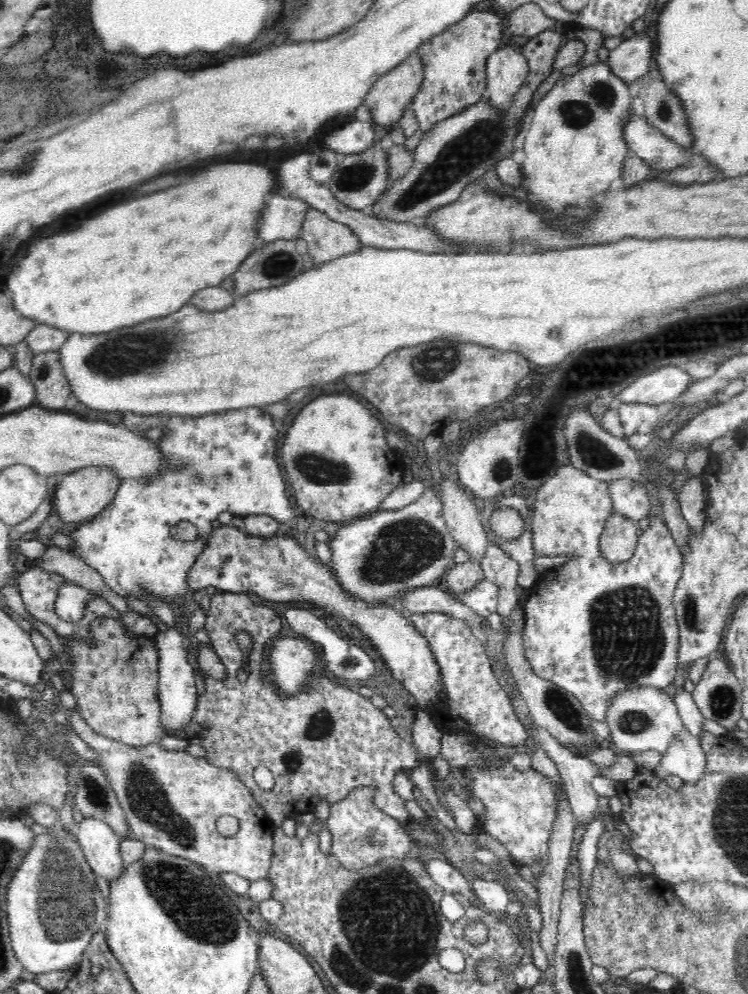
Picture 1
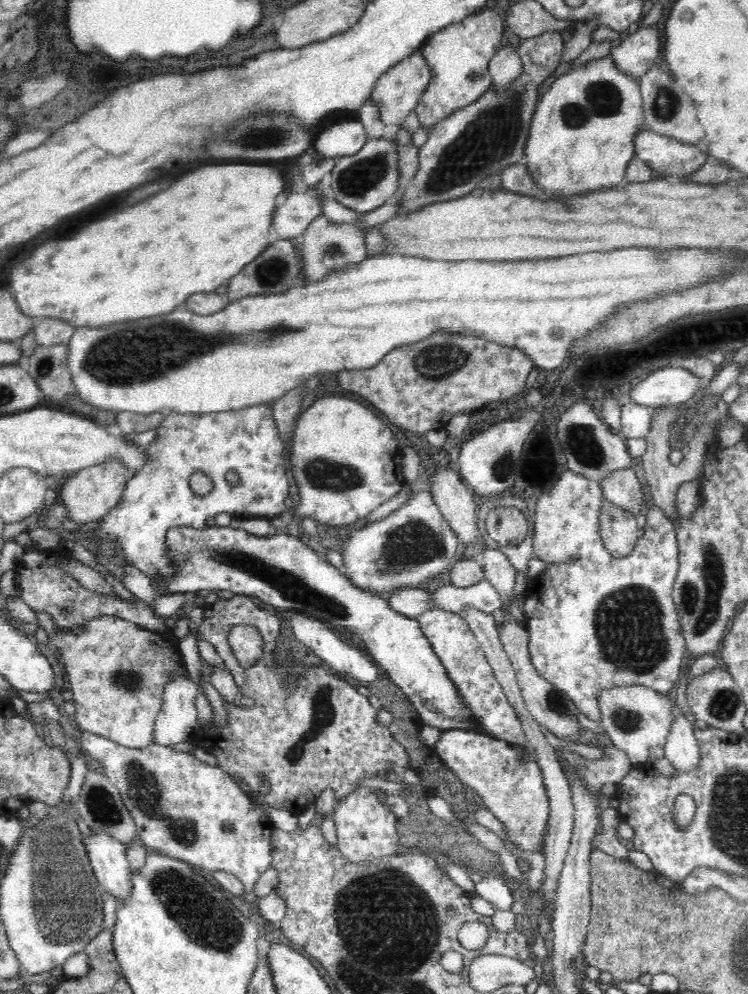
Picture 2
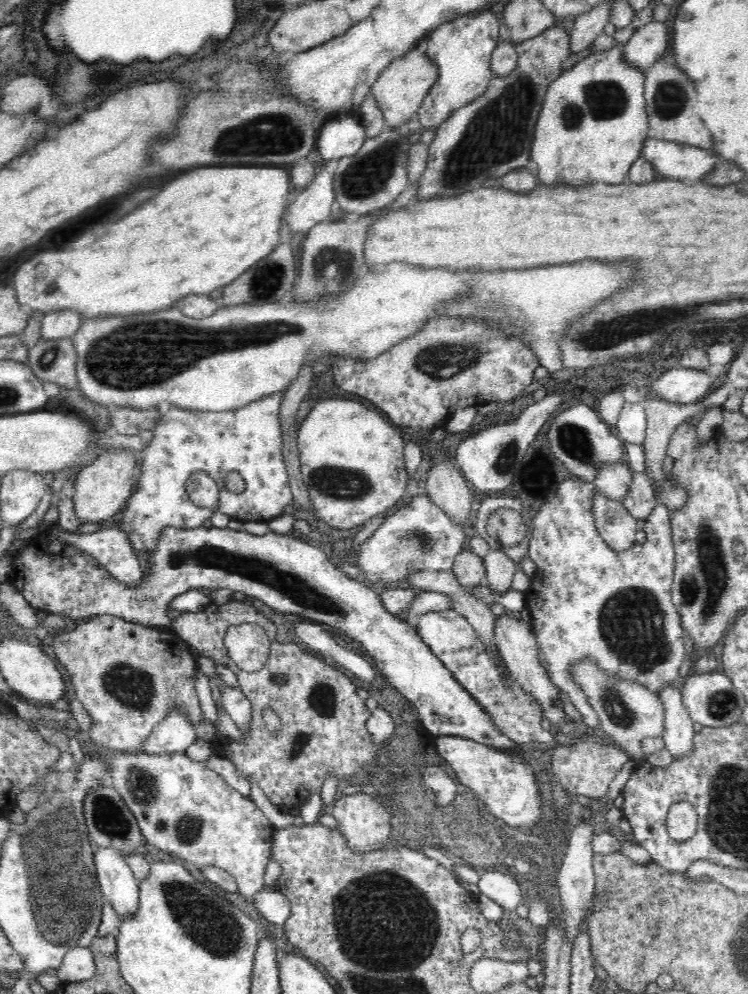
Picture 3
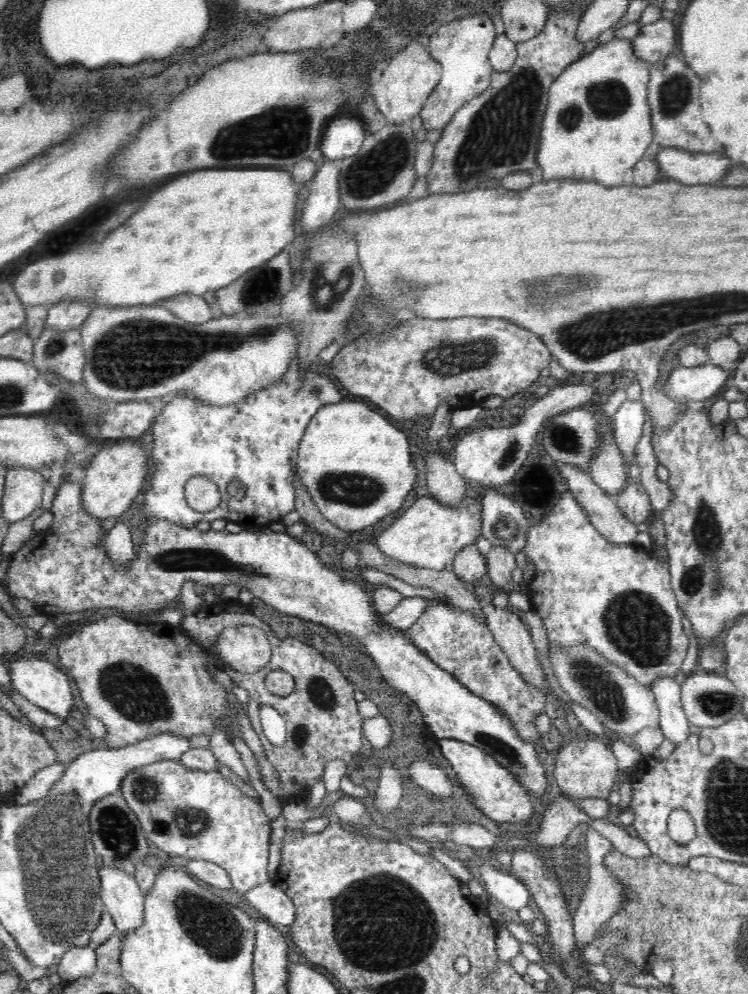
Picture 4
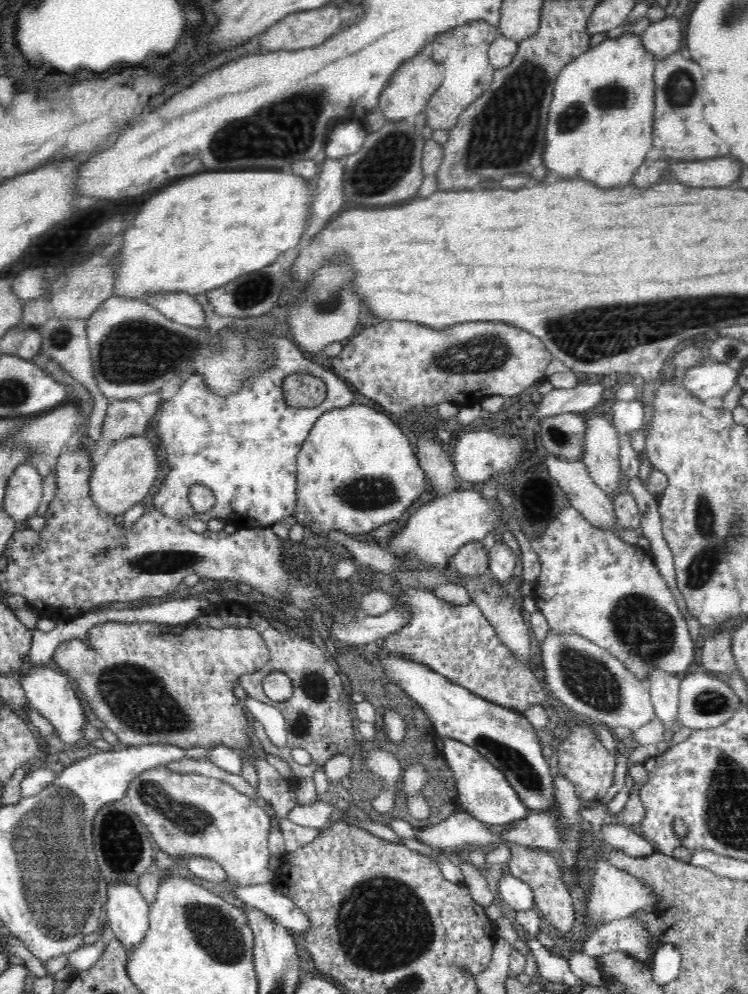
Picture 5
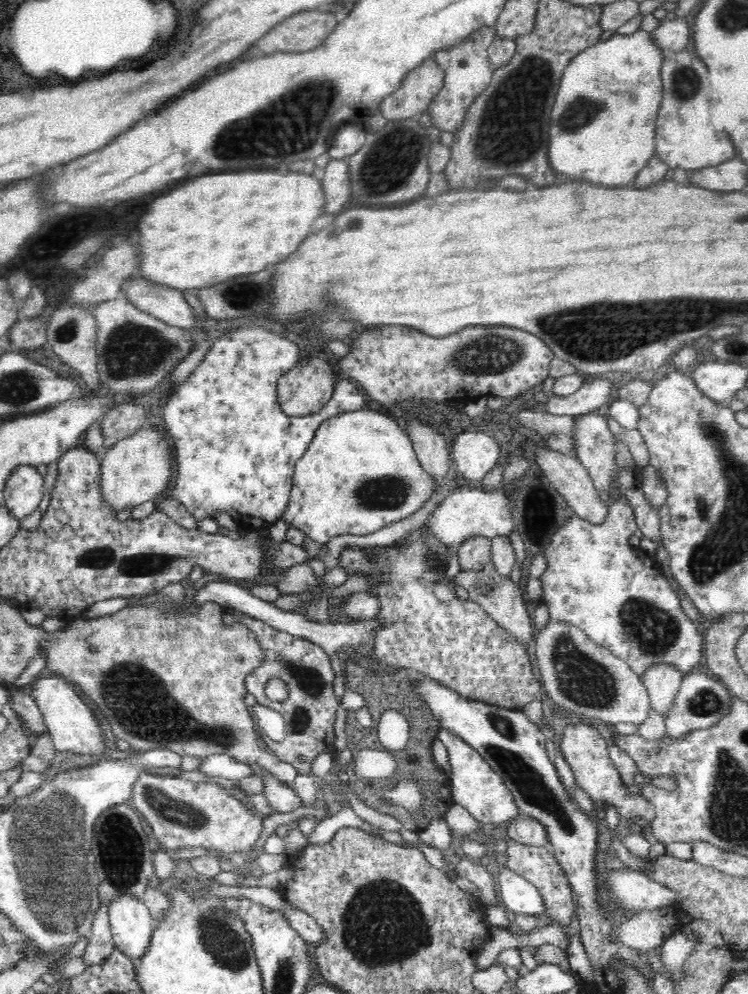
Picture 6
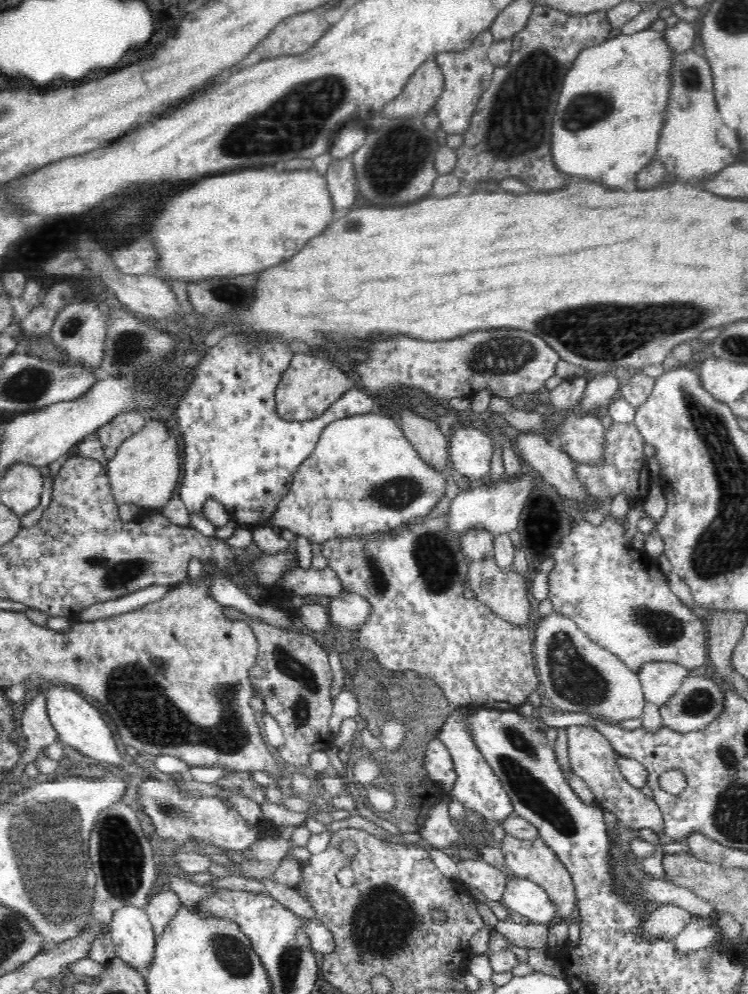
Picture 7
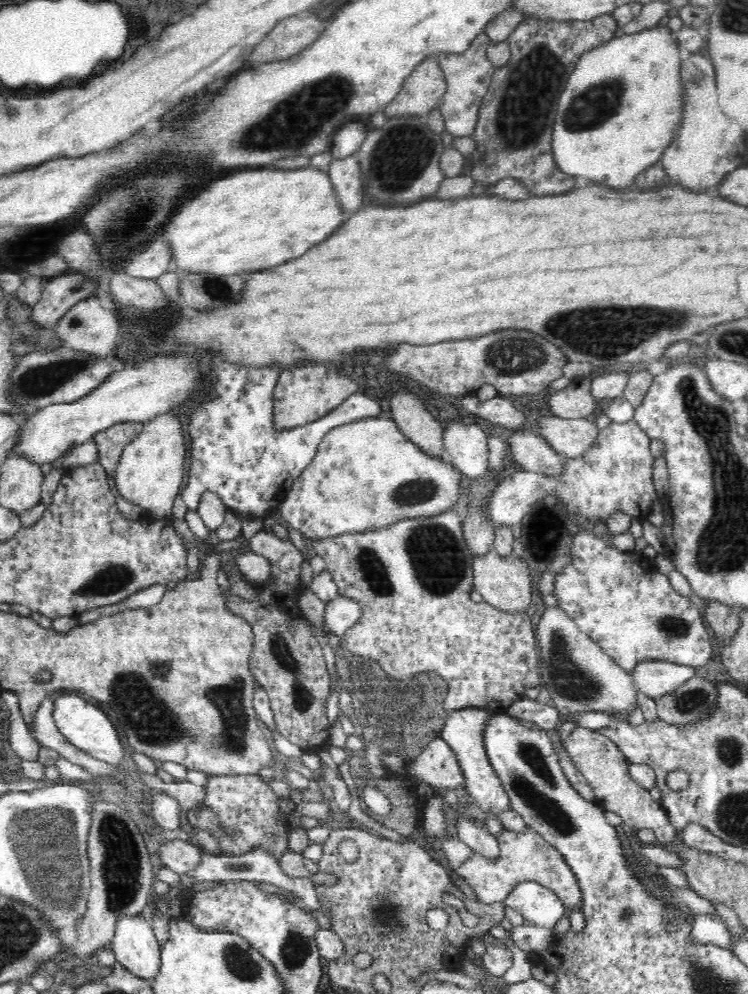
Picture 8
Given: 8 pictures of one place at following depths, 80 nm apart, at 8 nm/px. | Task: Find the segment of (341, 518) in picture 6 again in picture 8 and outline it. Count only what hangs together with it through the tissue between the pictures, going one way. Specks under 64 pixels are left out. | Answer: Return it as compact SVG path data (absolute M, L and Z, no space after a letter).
M370 417L368 420L351 422L348 425L340 425L336 429L332 429L320 442L318 450L310 464L304 468L300 476L294 481L292 488L285 494L284 500L280 503L279 511L263 519L263 526L266 530L271 530L274 526L288 526L301 532L303 536L309 540L310 538L328 538L328 536L338 536L346 533L360 533L366 530L372 530L374 527L388 526L389 523L398 522L400 519L416 518L416 516L432 516L444 513L454 502L458 504L458 500L462 497L458 494L460 490L460 474L458 469L454 470L449 461L438 460L438 456L426 454L415 442L412 442L399 428L392 419L384 419L382 417Z

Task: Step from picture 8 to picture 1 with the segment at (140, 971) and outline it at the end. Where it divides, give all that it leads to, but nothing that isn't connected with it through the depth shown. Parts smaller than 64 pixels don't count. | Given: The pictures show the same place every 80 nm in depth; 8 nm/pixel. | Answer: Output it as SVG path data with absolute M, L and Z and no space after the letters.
M78 816L75 828L76 840L95 876L103 876L110 884L122 877L127 867L120 857L122 838L104 822L88 817Z

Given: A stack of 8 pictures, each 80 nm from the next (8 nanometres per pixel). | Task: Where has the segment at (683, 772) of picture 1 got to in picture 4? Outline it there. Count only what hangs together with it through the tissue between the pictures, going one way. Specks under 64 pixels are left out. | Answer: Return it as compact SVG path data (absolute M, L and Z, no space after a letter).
M658 678L650 687L660 712L659 726L665 738L674 745L686 742L690 733L689 721L681 703L681 685L674 678Z

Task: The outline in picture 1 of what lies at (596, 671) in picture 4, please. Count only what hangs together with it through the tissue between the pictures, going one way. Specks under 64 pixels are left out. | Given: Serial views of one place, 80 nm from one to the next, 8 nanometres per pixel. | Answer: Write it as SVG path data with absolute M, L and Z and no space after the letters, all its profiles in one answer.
M632 686L625 690L617 691L616 695L607 704L605 721L610 729L613 743L629 756L657 750L666 754L672 740L684 732L677 707L670 691L660 690L649 686Z

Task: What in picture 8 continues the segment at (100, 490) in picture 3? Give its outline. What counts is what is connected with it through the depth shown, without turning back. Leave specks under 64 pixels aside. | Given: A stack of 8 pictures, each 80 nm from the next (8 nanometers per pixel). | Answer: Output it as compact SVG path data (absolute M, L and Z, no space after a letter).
M159 414L150 422L143 423L140 431L130 444L124 447L115 466L114 482L116 490L124 500L146 508L150 516L162 519L172 513L174 499L182 492L182 482L186 460L186 438L182 424L172 414Z

